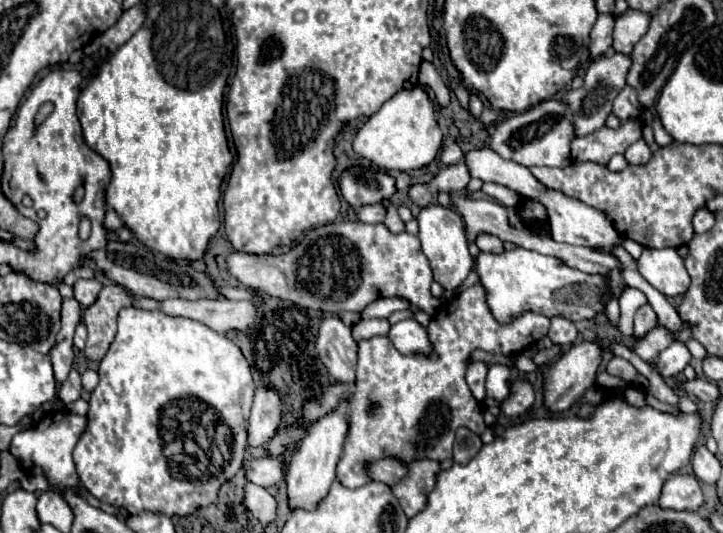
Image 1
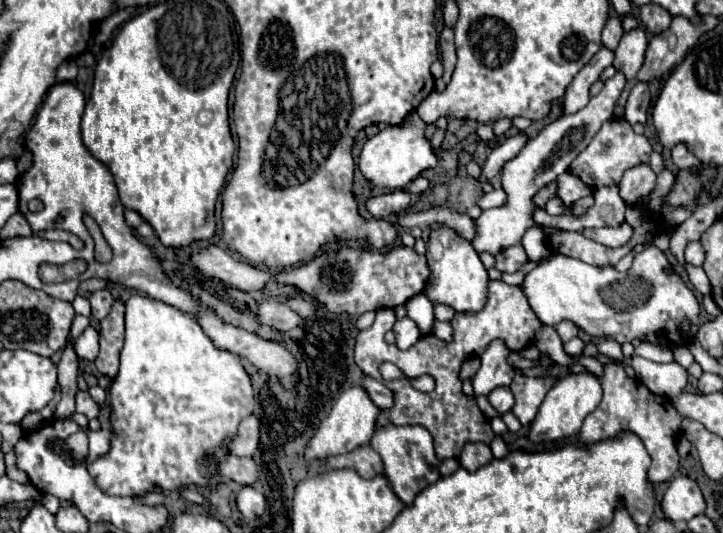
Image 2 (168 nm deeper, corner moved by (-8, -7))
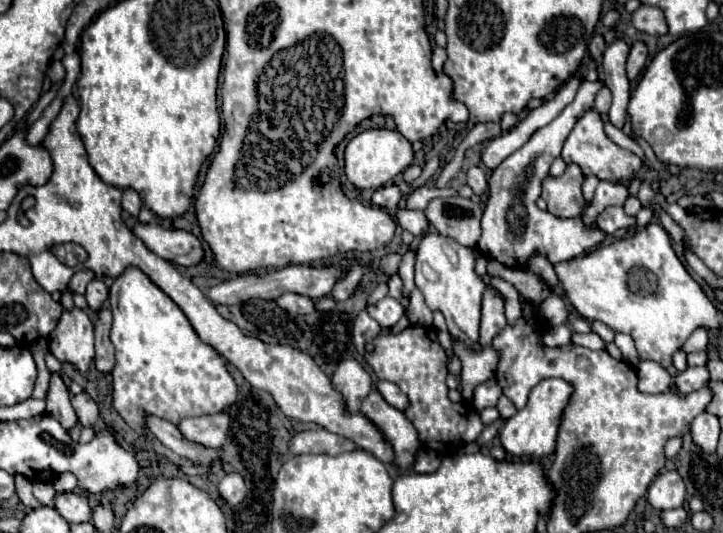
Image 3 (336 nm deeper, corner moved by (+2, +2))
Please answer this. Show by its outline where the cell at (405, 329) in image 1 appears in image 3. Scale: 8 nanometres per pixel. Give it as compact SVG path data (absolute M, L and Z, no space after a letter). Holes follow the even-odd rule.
M383 297L381 301L377 303L371 303L365 307L365 311L381 325L381 327L393 327L403 315L405 315L405 309L401 307L401 303L393 297Z

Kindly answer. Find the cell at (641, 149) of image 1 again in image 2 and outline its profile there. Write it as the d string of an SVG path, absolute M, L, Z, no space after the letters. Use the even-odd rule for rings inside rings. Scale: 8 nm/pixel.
M637 164L635 168L629 168L619 186L621 186L621 198L627 204L635 204L641 196L647 196L657 182L657 174L649 164Z

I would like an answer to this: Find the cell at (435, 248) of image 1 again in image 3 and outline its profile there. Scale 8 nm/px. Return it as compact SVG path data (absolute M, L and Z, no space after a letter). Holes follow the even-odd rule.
M427 233L423 235L415 257L415 285L423 291L429 309L443 313L451 337L465 343L473 351L481 351L483 345L479 343L479 317L485 283L475 273L475 257L475 249L461 247L457 241L445 235Z

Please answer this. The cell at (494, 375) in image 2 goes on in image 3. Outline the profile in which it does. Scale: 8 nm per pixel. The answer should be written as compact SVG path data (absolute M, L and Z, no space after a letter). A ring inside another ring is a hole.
M487 283L487 289L483 291L483 309L481 309L481 345L491 345L491 339L505 329L507 319L503 311L503 297L501 293Z

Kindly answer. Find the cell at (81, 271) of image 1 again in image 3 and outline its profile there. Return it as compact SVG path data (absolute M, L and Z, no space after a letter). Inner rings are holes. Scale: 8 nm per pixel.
M91 269L77 271L77 273L71 277L71 281L69 281L69 289L71 289L73 293L83 295L83 293L85 293L85 287L87 287L87 283L89 283L91 279L93 279L93 271L91 271Z

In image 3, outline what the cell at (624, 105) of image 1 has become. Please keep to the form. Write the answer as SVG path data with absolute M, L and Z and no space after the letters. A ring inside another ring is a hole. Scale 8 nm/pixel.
M637 41L631 47L629 59L627 59L627 77L637 79L639 73L643 71L643 67L645 67L645 61L647 61L647 45L643 41Z

